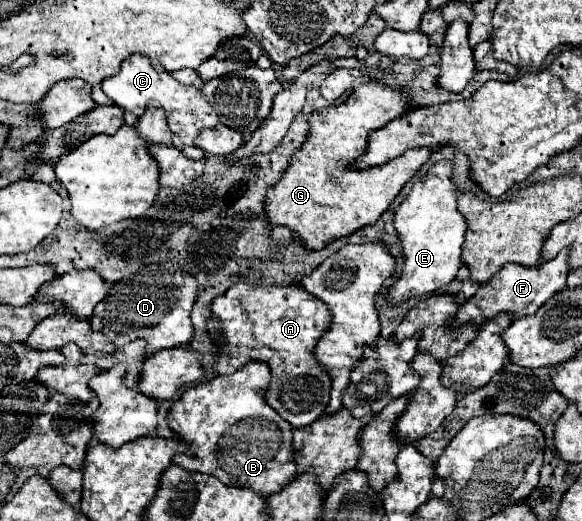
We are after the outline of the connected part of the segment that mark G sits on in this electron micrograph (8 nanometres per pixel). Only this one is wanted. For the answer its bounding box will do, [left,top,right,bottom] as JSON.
[264,82,434,250]

